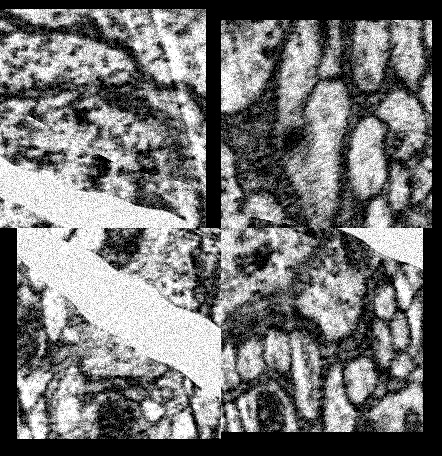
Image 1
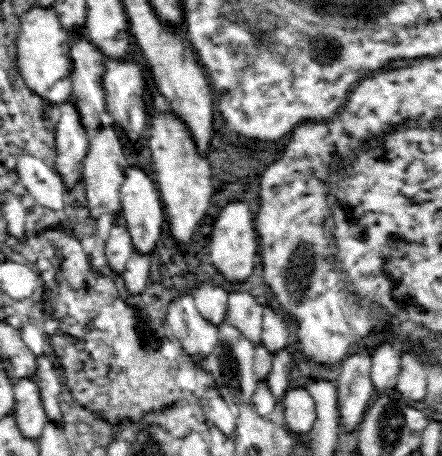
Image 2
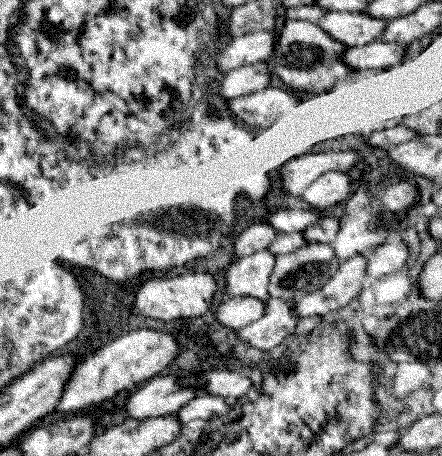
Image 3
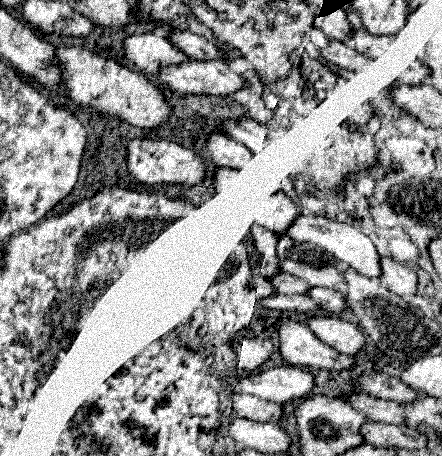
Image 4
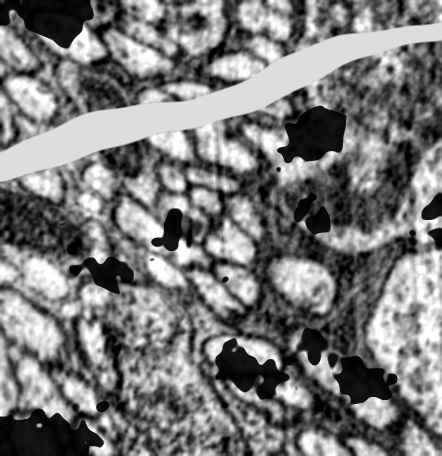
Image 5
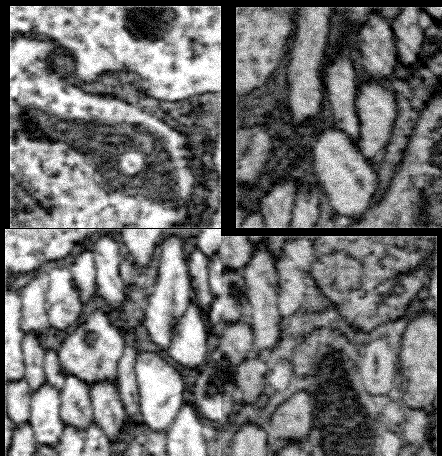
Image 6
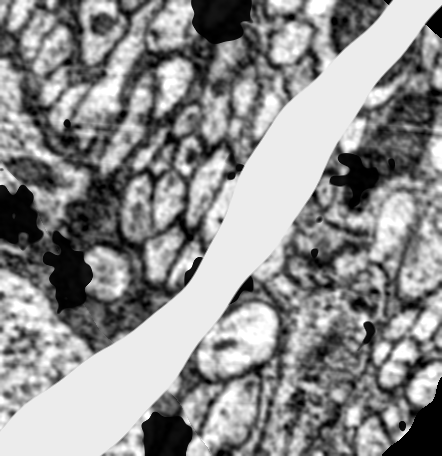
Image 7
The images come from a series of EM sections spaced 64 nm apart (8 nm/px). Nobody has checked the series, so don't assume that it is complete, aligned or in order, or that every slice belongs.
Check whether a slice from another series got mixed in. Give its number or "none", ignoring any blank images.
none

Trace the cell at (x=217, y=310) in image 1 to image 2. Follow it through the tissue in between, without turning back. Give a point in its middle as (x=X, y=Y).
(x=51, y=386)

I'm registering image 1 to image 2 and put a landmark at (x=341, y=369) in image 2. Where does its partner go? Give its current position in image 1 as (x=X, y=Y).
(x=317, y=333)

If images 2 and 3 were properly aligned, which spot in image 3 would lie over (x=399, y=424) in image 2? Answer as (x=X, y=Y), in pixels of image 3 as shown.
(x=306, y=46)

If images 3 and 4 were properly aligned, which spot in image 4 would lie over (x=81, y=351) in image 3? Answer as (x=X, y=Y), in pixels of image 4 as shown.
(x=85, y=110)

